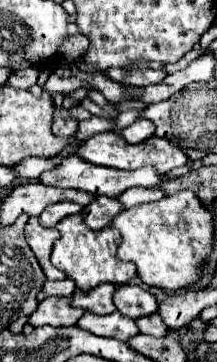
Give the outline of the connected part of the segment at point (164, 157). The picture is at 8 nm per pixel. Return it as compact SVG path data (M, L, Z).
M100 132L88 140L84 140L78 150L76 150L76 156L80 156L82 160L90 162L90 164L96 164L96 166L105 166L112 168L122 168L122 170L136 170L136 168L142 168L142 166L154 166L160 174L166 174L170 172L172 168L178 168L178 166L184 166L186 164L186 154L176 146L172 144L170 140L166 138L158 138L158 136L152 136L140 144L128 144L120 134L116 132Z

